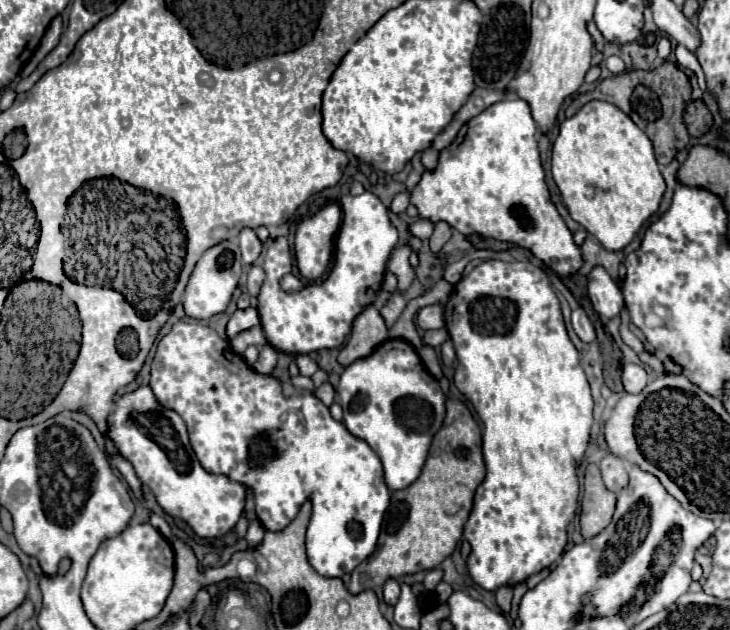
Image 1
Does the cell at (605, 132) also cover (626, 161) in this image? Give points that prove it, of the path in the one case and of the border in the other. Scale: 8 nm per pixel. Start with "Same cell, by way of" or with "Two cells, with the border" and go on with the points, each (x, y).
Same cell, by way of (619, 145)

